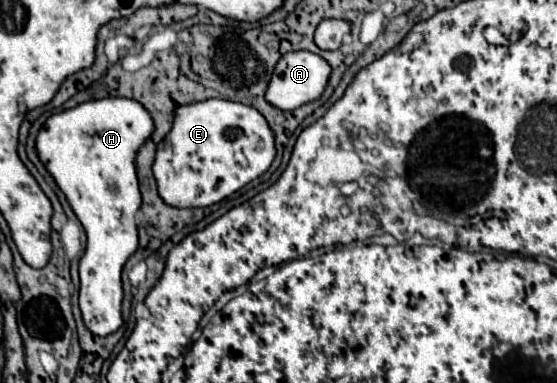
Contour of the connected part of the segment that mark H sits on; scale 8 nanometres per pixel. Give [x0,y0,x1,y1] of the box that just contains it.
[37,97,153,337]

